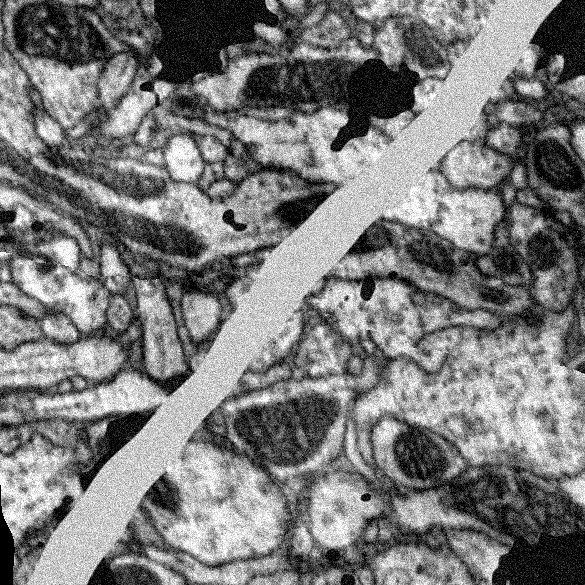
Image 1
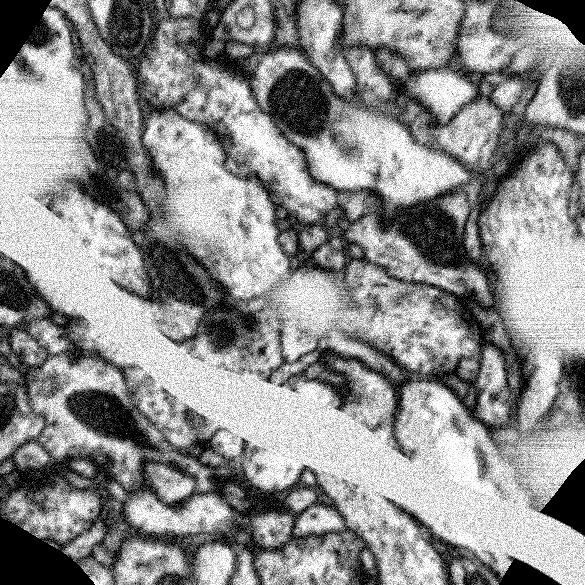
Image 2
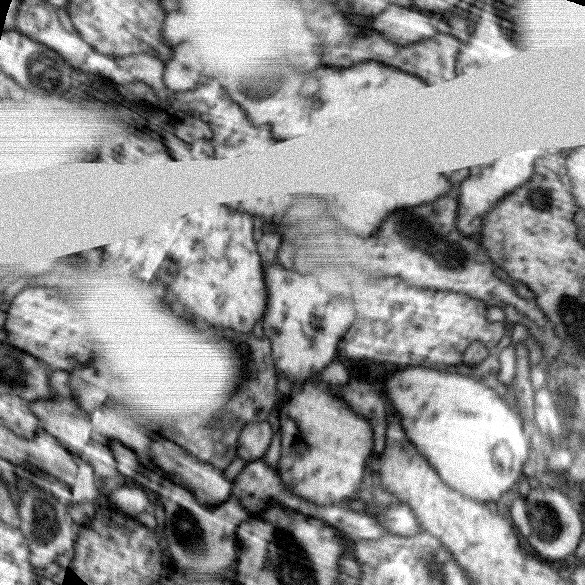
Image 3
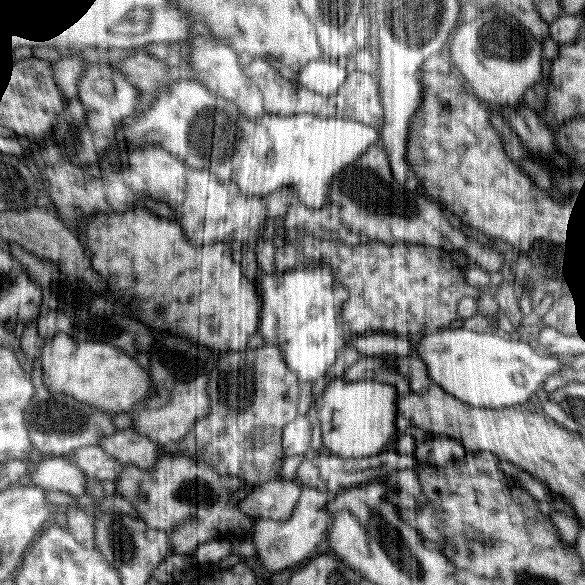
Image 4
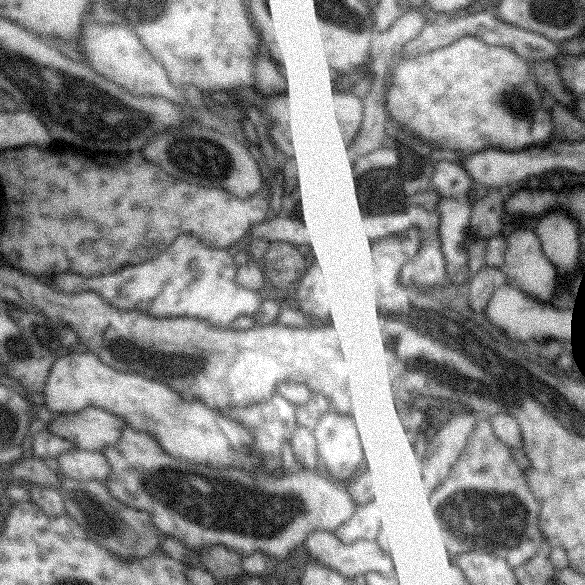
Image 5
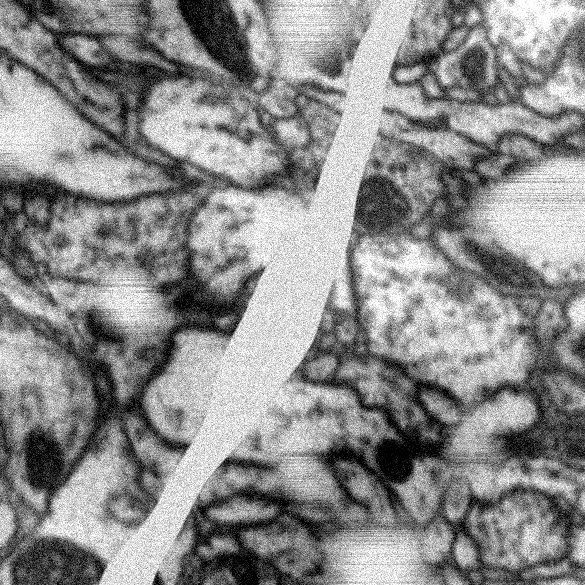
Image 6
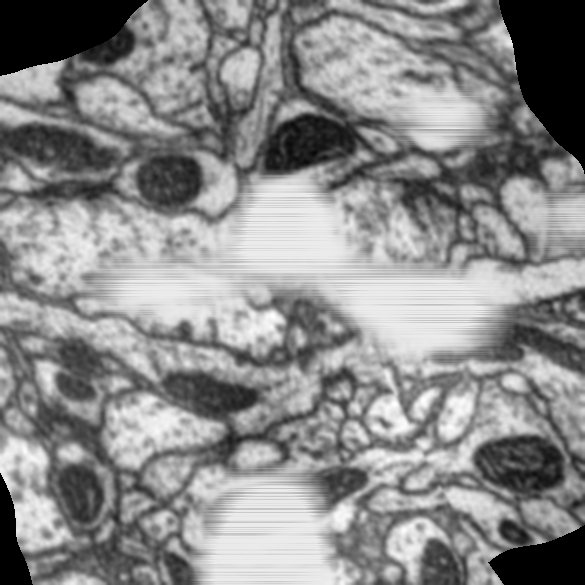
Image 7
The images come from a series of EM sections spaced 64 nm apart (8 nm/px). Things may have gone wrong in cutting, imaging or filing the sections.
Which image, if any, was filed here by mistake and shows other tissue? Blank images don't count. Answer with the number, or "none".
none

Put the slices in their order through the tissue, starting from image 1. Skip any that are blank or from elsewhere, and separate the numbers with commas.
1, 5, 7, 2, 4, 3, 6

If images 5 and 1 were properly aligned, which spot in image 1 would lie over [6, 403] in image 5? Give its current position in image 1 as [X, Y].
[546, 187]

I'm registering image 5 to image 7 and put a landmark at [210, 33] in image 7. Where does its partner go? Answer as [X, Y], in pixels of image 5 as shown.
[263, 63]

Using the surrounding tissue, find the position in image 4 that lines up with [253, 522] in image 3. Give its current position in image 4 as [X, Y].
[323, 500]

